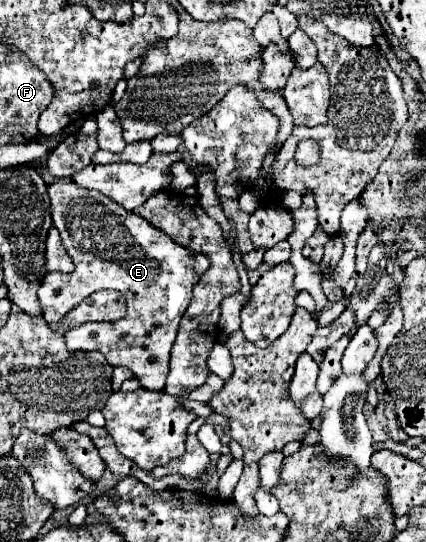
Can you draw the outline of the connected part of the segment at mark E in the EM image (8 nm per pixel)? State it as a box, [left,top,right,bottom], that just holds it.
[39,178,209,390]

